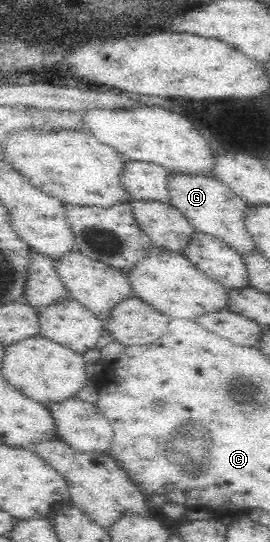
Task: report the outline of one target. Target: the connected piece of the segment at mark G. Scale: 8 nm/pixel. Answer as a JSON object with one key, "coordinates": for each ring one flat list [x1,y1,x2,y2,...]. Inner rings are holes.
{"coordinates":[[168,174,169,202,188,219,194,230,214,235,241,253,253,251,254,241,248,231,243,230,242,214,248,207,243,199,232,192,232,189,218,182,212,174]]}

